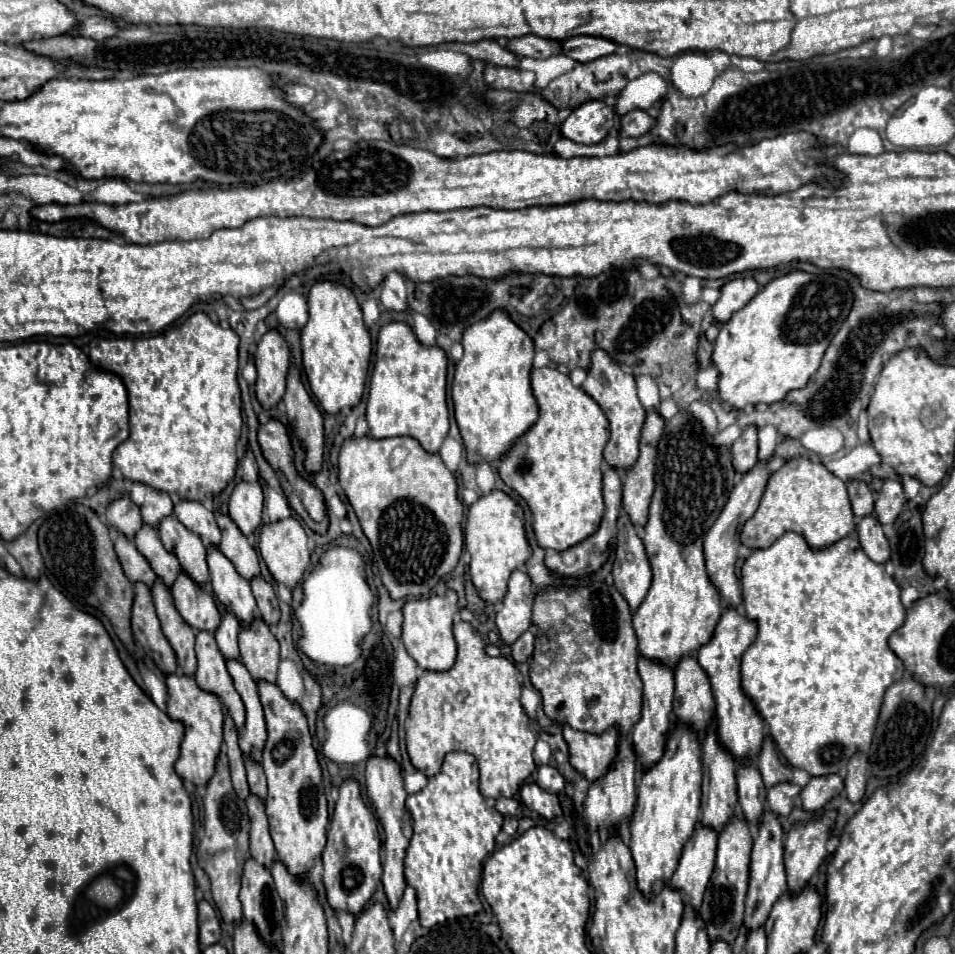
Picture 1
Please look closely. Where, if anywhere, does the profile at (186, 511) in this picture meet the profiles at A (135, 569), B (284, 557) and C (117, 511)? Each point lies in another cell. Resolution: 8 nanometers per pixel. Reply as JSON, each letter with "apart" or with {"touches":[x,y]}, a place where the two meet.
{"A":"apart","B":"apart","C":"apart"}

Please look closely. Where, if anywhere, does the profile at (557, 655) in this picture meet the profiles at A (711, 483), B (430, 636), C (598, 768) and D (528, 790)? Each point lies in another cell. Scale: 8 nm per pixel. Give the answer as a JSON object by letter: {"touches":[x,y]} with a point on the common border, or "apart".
{"A":{"touches":[635,635]},"B":"apart","C":{"touches":[591,732]},"D":"apart"}

